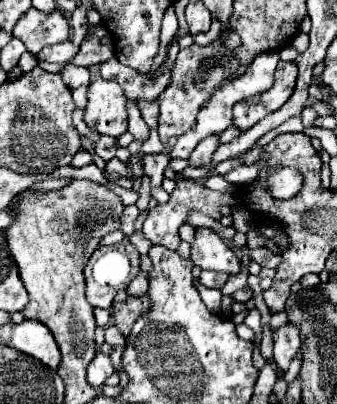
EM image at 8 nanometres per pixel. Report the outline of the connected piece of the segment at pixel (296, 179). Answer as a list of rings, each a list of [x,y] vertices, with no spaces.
[[[283,167],[271,173],[267,177],[267,183],[269,183],[269,193],[275,199],[291,199],[301,191],[303,175],[295,167]]]

